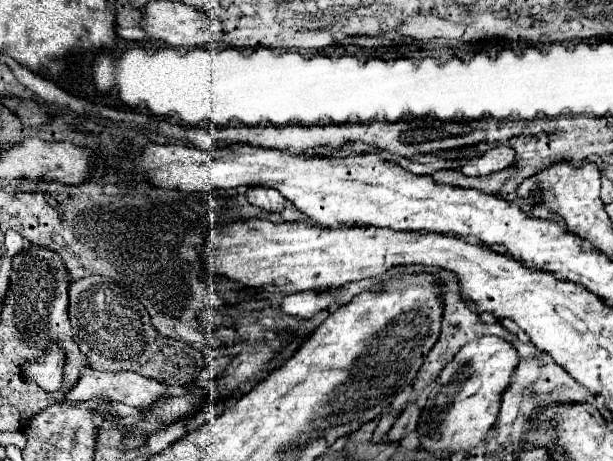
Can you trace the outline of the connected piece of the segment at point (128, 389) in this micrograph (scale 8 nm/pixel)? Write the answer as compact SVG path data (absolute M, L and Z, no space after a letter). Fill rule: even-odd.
M88 369L80 379L78 383L66 393L66 401L68 405L80 405L92 397L106 397L110 401L120 401L120 403L126 403L126 405L132 405L132 407L138 407L138 409L148 409L154 401L158 401L160 397L168 397L170 391L166 385L154 381L154 379L146 379L138 373L130 373L130 371L124 371L124 373L110 373L110 371L96 371L96 369Z

